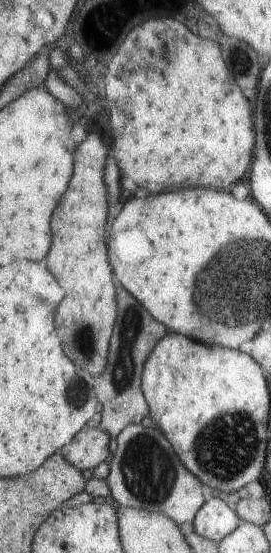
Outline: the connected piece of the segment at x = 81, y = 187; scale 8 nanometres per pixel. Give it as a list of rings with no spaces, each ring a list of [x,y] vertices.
[[[87,133],[85,139],[76,145],[72,153],[72,177],[58,199],[58,205],[52,209],[52,243],[46,255],[48,271],[64,290],[64,297],[54,313],[54,329],[62,341],[62,351],[78,369],[93,377],[100,375],[106,367],[108,342],[117,314],[115,286],[105,244],[108,203],[104,165],[109,149],[96,133]]]

